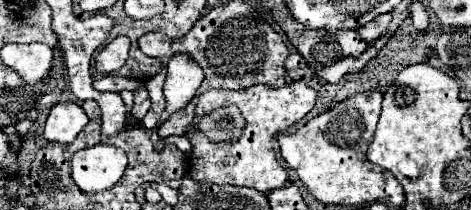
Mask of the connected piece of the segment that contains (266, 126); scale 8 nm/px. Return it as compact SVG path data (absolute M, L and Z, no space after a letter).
M294 81L280 89L254 85L242 91L230 89L208 89L200 95L196 103L196 117L204 117L214 109L236 105L246 119L242 135L236 141L210 141L200 129L188 129L186 137L192 143L192 155L188 157L190 177L196 181L210 181L216 185L242 185L252 187L260 193L268 193L272 189L280 189L288 181L286 169L276 161L276 153L272 147L272 139L278 133L288 131L296 121L300 121L308 111L312 111L316 103L316 91L304 85L302 81Z

